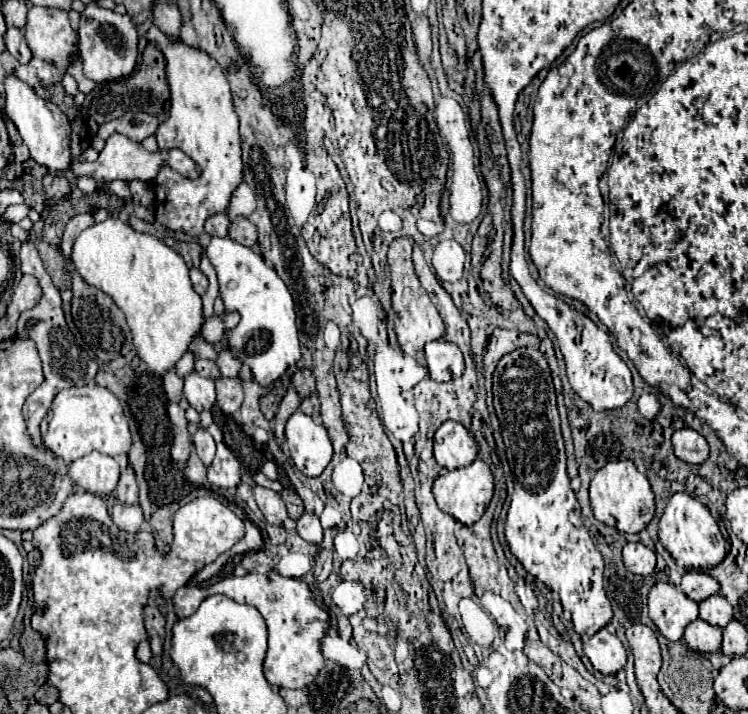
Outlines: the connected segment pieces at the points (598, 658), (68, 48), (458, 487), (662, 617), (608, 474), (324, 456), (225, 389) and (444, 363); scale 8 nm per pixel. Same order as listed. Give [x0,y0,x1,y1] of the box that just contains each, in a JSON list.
[[584,628,626,676],[24,6,74,66],[434,458,494,526],[648,582,698,640],[590,460,654,534],[286,410,332,476],[216,378,244,414],[426,340,464,382]]

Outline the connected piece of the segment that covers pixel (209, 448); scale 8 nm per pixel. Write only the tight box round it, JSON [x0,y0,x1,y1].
[192,428,216,466]

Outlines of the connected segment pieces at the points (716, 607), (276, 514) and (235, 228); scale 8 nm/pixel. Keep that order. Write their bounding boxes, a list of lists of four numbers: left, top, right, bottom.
[[700,594,732,628],[254,486,288,524],[228,216,258,246]]

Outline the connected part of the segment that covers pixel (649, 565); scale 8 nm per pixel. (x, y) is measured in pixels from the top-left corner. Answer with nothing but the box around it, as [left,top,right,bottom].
[624,544,656,576]

